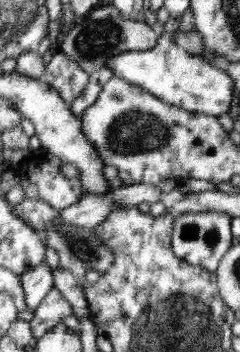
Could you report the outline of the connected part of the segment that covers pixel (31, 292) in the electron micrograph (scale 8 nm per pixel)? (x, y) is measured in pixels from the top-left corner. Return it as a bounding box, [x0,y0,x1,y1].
[20,261,53,309]

